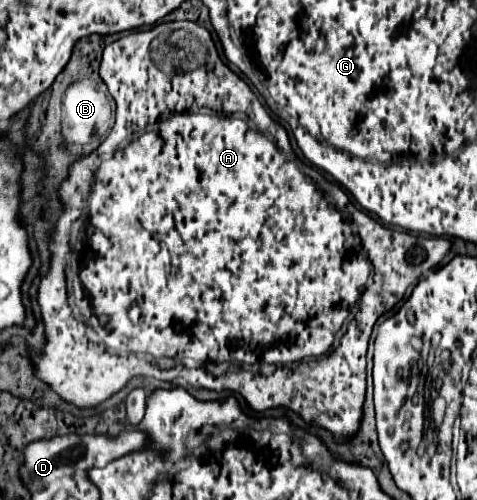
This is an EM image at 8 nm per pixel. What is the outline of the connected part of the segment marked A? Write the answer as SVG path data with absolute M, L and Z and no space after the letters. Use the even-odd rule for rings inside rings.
M187 20L165 22L165 24L159 24L151 30L131 32L131 34L107 44L103 48L103 56L101 56L101 64L99 64L99 76L103 78L103 82L109 88L109 94L117 102L115 126L109 132L107 140L101 144L101 148L97 148L89 156L81 156L77 162L73 162L69 166L67 178L57 188L57 196L61 200L63 212L57 216L53 224L53 234L51 234L51 242L49 242L50 270L41 278L39 290L37 290L37 302L39 302L41 320L45 326L45 346L37 352L31 352L31 356L29 356L33 370L35 370L35 378L45 382L67 404L73 404L77 408L95 408L95 406L103 404L107 398L111 398L115 392L119 392L133 376L139 376L139 374L141 376L153 376L153 370L157 370L157 374L155 374L157 380L171 382L175 378L183 378L193 388L207 388L207 390L215 390L215 392L233 390L233 392L241 394L251 404L251 410L255 410L255 412L263 412L263 410L279 408L279 406L291 408L309 426L325 428L327 432L331 432L335 442L341 444L341 442L351 440L357 434L361 418L363 418L363 402L365 402L366 395L367 344L369 344L373 324L377 322L377 318L381 314L389 312L405 296L405 290L411 284L415 284L425 270L435 268L447 256L453 242L447 238L427 238L421 234L409 234L409 232L399 232L399 230L391 230L391 228L381 226L369 214L351 206L349 196L339 188L339 184L325 180L323 174L301 164L299 158L295 156L293 148L289 146L287 130L267 114L267 110L257 100L257 96L251 92L247 82L243 78L239 78L235 72L231 72L227 64L223 64L223 60L217 54L217 48L215 48L215 42L213 42L209 30L195 24L195 22L187 22ZM191 102L197 102L199 108L207 108L215 114L189 112ZM173 104L183 104L185 108L181 112L173 112ZM77 220L81 220L81 222L85 220L81 230L79 230L79 236L77 236L81 248L75 254L79 256L77 258L79 260L79 278L81 278L81 284L85 286L85 296L89 298L93 314L99 320L105 320L105 330L121 334L133 346L131 352L145 352L145 354L151 354L151 358L143 358L143 362L139 362L137 354L116 355L113 353L113 349L116 348L113 339L109 343L110 348L89 343L85 337L86 325L73 318L72 309L65 302L65 298L67 298L65 278L67 266L64 255L71 252L71 224ZM355 306L359 306L359 312L349 322L347 332L341 338L341 348L337 348L327 358L297 364L303 358L323 356L333 346L335 334L341 330L343 322L351 314L351 308L355 308ZM205 366L225 366L225 372L215 376L215 374L207 372ZM319 366L323 368L323 376L315 378L321 372Z

